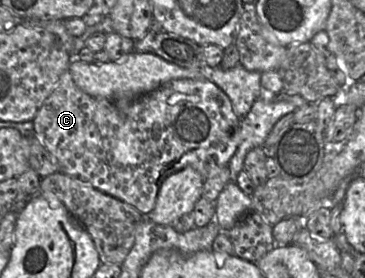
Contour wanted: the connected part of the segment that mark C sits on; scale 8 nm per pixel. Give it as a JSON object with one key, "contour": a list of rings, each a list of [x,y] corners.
{"contour":[[[67,70],[37,111],[33,124],[38,139],[59,161],[59,171],[88,181],[146,215],[155,207],[161,184],[168,175],[191,166],[208,179],[228,165],[239,145],[241,119],[234,112],[229,97],[208,78],[175,79],[137,98],[127,107],[115,107],[107,99],[95,98],[82,91]]]}

